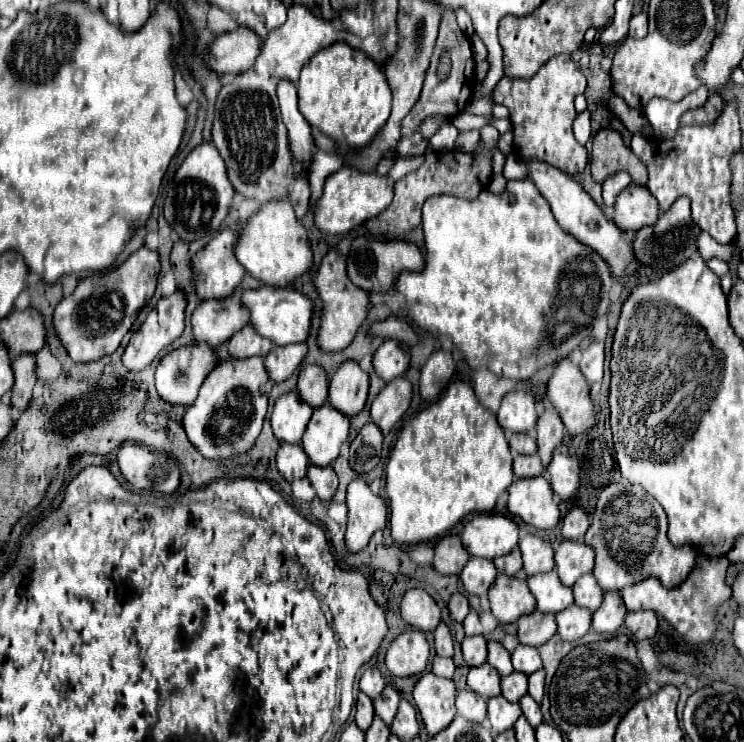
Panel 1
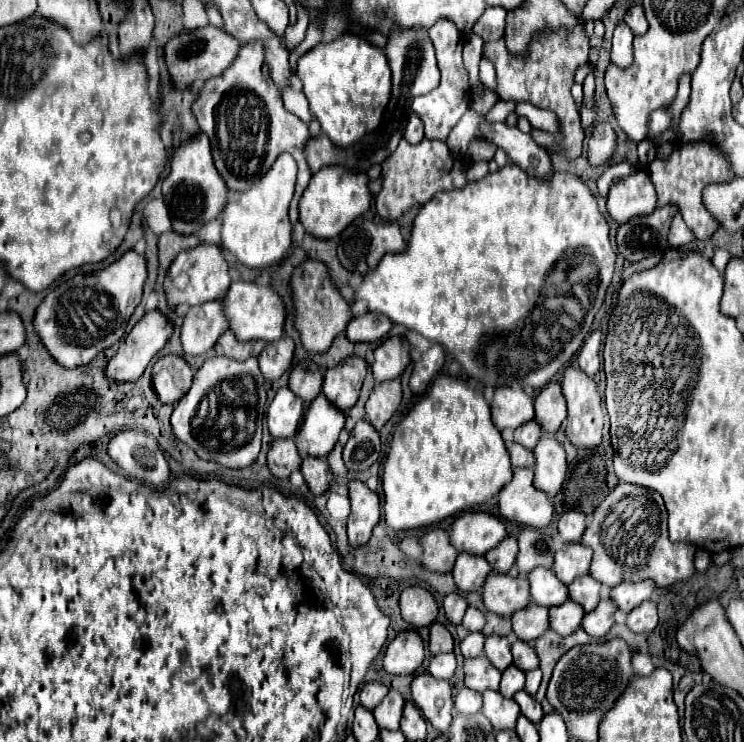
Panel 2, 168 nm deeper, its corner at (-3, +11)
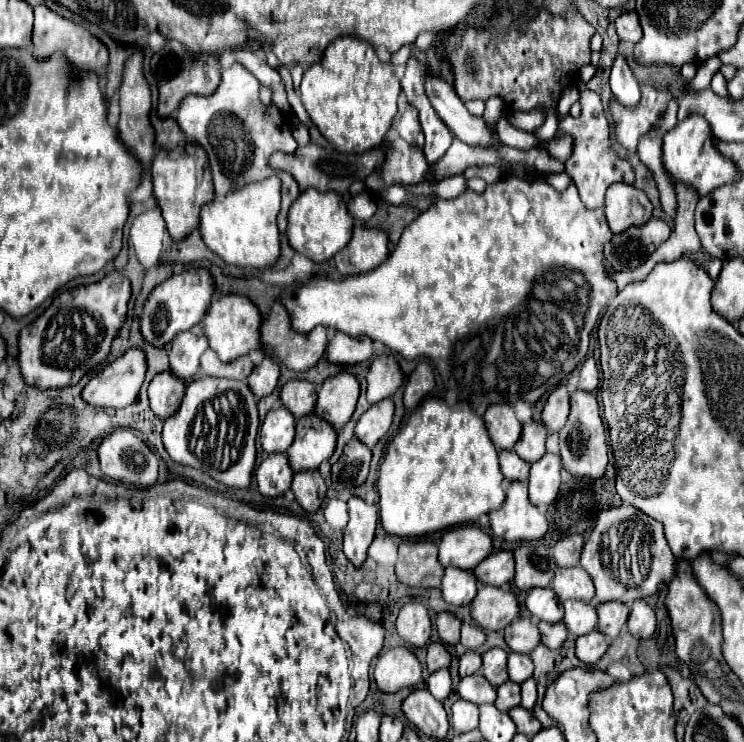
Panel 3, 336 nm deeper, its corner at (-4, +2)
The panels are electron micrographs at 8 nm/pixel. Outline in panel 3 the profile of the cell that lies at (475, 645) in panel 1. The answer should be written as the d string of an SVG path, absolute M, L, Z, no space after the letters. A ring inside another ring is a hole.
M466 652L460 656L460 676L468 676L480 670L480 654Z

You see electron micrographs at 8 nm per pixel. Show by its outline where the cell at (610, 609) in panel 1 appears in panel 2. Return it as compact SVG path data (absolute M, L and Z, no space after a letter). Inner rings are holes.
M603 599L603 601L597 605L595 611L591 611L591 613L587 613L587 615L583 617L581 627L587 631L587 635L591 635L591 637L595 637L595 639L601 639L601 637L605 637L605 635L609 633L609 629L613 627L613 623L615 623L615 619L613 619L615 611L617 611L615 605L611 605L611 601L607 601L607 599Z

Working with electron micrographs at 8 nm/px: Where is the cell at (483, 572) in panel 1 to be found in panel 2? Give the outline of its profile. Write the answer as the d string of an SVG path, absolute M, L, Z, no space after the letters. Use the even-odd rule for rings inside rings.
M459 553L455 567L453 567L453 579L455 585L459 587L459 591L463 593L471 593L471 591L481 591L483 589L483 581L487 577L487 573L491 573L491 565L487 565L485 557L471 557L467 553Z

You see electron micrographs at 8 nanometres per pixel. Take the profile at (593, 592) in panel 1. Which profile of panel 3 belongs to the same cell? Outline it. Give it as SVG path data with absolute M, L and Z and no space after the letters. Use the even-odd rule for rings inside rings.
M564 602L564 622L568 626L568 632L574 636L588 634L596 628L596 602Z

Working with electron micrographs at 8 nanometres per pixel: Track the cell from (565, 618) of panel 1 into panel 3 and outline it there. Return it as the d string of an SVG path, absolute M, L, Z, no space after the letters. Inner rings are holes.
M564 620L556 622L556 624L550 624L550 622L540 622L538 624L540 628L540 634L542 634L542 642L548 646L548 648L558 648L566 642L568 638L568 630L564 630Z

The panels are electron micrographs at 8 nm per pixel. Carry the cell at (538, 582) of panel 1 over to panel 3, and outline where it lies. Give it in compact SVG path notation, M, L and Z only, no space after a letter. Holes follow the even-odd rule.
M532 588L526 596L526 608L536 620L558 622L564 616L564 608L552 588Z

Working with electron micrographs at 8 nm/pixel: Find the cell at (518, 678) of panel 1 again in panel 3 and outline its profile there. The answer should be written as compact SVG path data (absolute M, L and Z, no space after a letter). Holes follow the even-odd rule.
M508 680L502 686L498 686L498 698L494 702L496 708L500 708L502 712L508 712L518 704L520 704L520 684Z

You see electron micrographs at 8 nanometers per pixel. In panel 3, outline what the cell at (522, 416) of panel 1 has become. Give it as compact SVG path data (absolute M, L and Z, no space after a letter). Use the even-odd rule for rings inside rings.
M492 404L484 414L484 422L498 450L512 450L522 434L522 422L510 404Z

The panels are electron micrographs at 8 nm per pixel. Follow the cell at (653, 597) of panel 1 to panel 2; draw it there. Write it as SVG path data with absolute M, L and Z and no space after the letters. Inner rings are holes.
M641 581L641 583L621 583L617 587L613 587L609 591L609 599L617 605L619 611L629 613L631 609L635 609L641 601L651 599L655 591L655 583L653 581Z

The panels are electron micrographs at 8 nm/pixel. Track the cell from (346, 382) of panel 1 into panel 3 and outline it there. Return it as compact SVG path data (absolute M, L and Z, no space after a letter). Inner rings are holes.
M340 372L322 384L314 412L328 420L336 430L340 430L352 418L358 394L358 380L350 372Z

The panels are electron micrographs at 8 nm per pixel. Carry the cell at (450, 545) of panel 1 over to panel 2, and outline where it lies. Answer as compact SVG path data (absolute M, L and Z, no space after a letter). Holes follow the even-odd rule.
M443 529L429 531L429 533L419 537L419 543L423 547L419 563L425 569L437 571L437 573L451 571L451 565L455 563L457 553L455 553L455 549L451 549L449 533L447 531L443 531Z

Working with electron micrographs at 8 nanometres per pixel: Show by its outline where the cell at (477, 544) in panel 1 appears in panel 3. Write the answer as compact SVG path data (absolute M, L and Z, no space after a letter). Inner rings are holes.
M462 526L446 532L440 542L440 564L472 570L492 552L492 538L476 528Z

